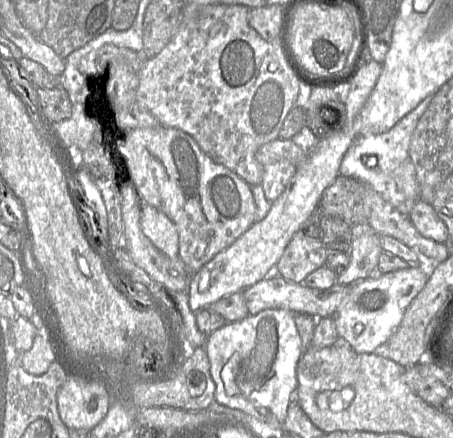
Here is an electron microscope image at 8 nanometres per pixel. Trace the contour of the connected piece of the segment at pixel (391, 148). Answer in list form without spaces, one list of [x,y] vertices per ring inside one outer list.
[[[428,95],[415,109],[404,116],[389,131],[377,135],[365,135],[357,138],[346,151],[339,167],[339,175],[354,178],[366,188],[372,188],[402,214],[409,215],[409,203],[404,194],[398,190],[394,179],[394,170],[410,159],[409,148],[412,135],[421,116],[430,105],[434,95]]]

